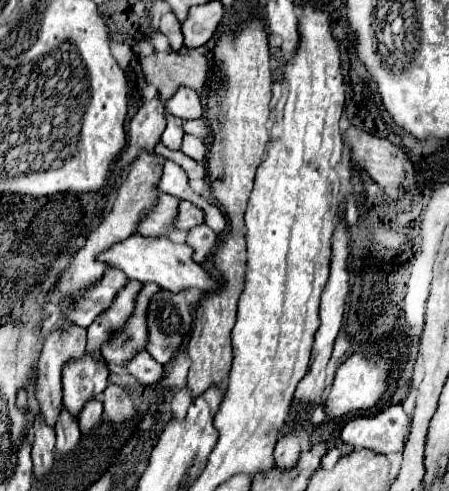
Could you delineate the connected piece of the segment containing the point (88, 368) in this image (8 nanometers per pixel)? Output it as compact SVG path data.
M94 355L92 359L96 363L84 363L82 359L82 361L72 361L68 363L68 367L64 367L64 379L62 379L64 407L76 421L82 407L106 389L108 369L100 365L102 361L100 355Z

